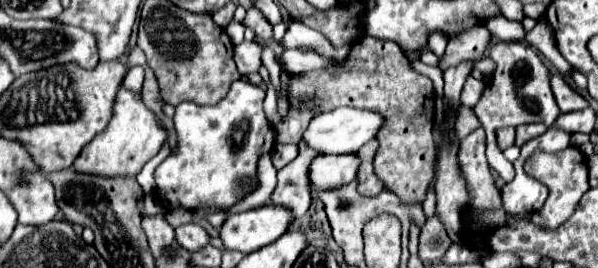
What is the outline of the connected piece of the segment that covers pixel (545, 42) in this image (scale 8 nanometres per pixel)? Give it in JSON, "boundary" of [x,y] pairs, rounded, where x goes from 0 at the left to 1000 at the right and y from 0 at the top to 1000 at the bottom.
{"boundary":[[[915,71],[898,78],[898,93],[878,131],[878,153],[881,153],[888,175],[895,175],[901,198],[908,198],[908,205],[918,220],[918,235],[921,235],[938,280],[945,280],[945,287],[955,280],[955,243],[952,243],[952,235],[941,220],[941,205],[931,190],[931,175],[928,175],[928,131],[925,131],[921,93],[915,86]]]}

